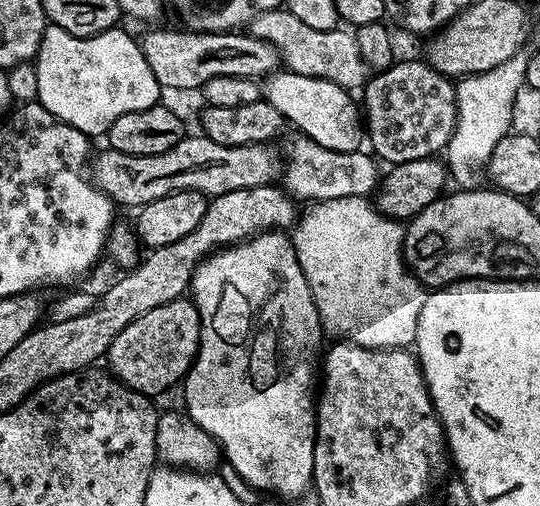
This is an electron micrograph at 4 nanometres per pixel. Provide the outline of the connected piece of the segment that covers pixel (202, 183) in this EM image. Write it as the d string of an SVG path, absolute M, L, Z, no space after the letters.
M187 134L164 153L138 156L118 152L107 146L97 156L89 164L89 176L95 187L101 189L116 205L128 204L132 210L157 198L165 198L165 194L190 188L208 198L214 198L229 190L275 184L284 171L285 163L281 152L270 143L221 146L202 134Z

